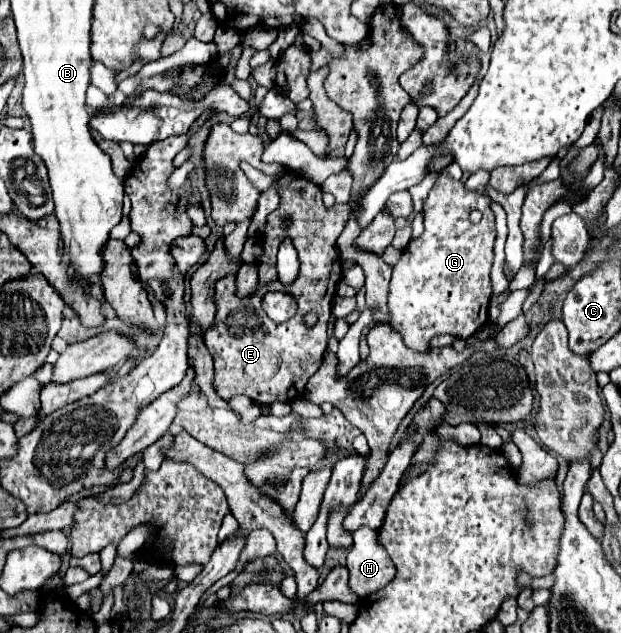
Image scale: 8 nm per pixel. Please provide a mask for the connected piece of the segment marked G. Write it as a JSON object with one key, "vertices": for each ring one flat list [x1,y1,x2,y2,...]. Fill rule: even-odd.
{"vertices":[[443,172,433,184,427,200,423,202,425,232,409,244,401,262,393,268,391,288,389,288,389,310,391,326,403,336,411,350,429,350,429,340,437,334,451,334,455,338,469,338,479,328,487,324,489,300,491,300,491,264,493,264,493,244,497,238,495,216,491,212,491,200,475,190,459,186,447,172],[479,210,483,214,479,224,469,222,469,212]]}

